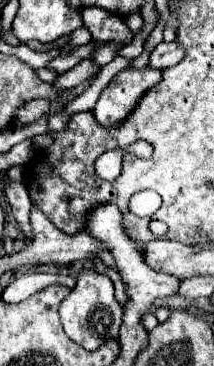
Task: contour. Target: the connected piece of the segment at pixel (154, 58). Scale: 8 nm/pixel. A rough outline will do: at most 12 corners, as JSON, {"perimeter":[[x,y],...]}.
{"perimeter":[[160,43],[150,67],[166,69],[184,57],[178,43]]}

